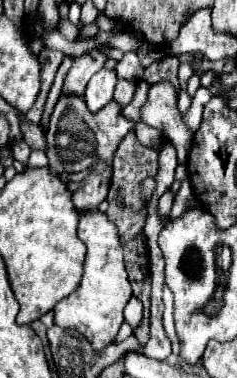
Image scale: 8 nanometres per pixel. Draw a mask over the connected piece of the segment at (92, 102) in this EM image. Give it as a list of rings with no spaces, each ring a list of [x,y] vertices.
[[[101,69],[99,73],[95,73],[91,77],[91,81],[87,83],[87,91],[83,95],[85,97],[85,103],[87,103],[87,109],[91,113],[97,113],[101,107],[105,107],[113,99],[115,83],[117,83],[115,71]]]

